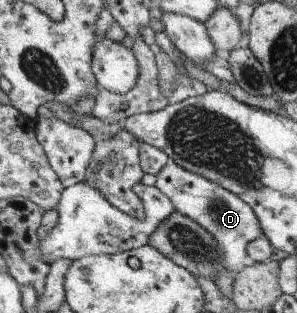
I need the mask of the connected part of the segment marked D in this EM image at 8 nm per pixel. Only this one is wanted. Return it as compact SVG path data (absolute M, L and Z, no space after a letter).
M170 160L157 174L155 187L171 200L174 210L195 220L219 242L222 254L218 260L222 260L225 270L222 273L215 272L212 281L227 297L230 297L235 274L248 263L246 250L248 243L263 234L261 224L252 208L219 184L188 172Z

